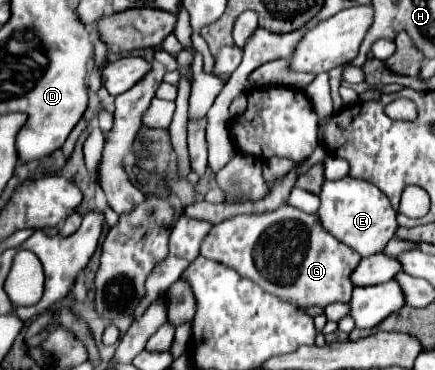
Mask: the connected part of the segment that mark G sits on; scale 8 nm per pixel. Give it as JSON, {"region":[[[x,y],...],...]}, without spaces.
{"region":[[[288,204],[268,214],[234,216],[216,224],[202,242],[200,254],[234,268],[268,294],[302,308],[348,302],[354,288],[350,272],[362,260],[358,252],[328,234],[316,214],[306,214]]]}

